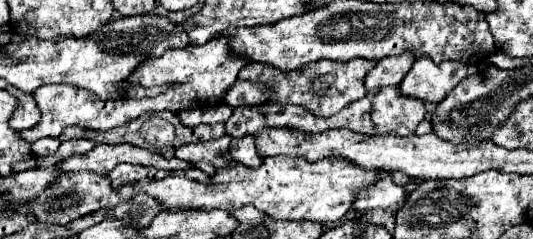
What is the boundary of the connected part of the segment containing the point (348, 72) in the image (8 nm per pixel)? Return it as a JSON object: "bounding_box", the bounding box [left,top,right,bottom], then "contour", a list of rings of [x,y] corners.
{"bounding_box":[238,58,376,118],"contour":[[[354,58],[354,60],[348,60],[348,62],[318,60],[318,62],[310,62],[302,68],[282,72],[282,70],[272,68],[272,66],[264,66],[264,64],[254,62],[254,64],[248,64],[238,74],[238,78],[268,84],[270,90],[272,90],[272,98],[268,100],[268,104],[274,104],[274,102],[298,104],[298,106],[306,106],[308,110],[312,110],[320,118],[328,118],[328,116],[340,112],[344,106],[348,106],[348,104],[366,96],[364,78],[366,78],[368,70],[374,68],[374,66],[376,66],[376,60],[366,60],[366,58]]]}

